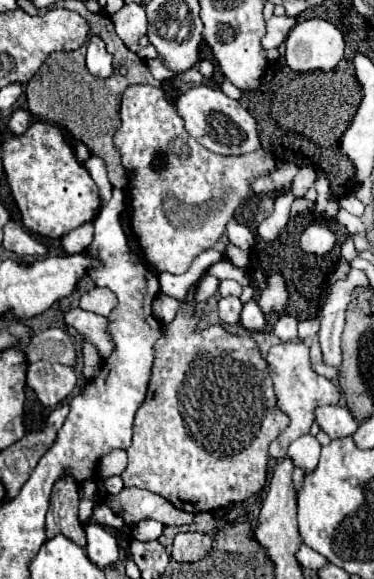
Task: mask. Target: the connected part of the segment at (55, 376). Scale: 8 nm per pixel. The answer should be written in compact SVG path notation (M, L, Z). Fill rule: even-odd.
M49 361L31 363L27 369L27 385L35 391L45 407L57 407L75 387L75 371Z

